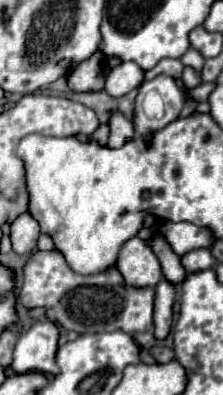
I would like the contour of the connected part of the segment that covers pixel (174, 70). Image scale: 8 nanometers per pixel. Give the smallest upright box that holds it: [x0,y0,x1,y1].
[144,58,184,80]

